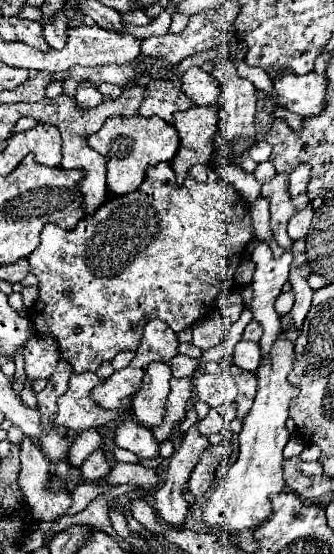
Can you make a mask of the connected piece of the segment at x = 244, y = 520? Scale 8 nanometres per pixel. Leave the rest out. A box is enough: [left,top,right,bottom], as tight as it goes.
[202,326,298,530]

